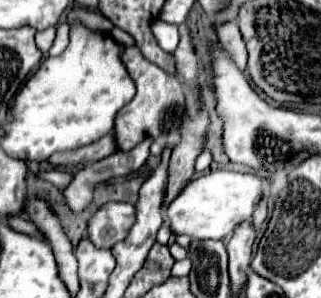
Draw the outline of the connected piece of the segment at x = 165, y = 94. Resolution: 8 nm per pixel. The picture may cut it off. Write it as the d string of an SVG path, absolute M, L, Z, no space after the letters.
M126 46L124 64L132 80L136 82L136 96L132 98L132 102L128 102L128 106L120 110L120 116L116 116L114 134L116 142L120 144L120 150L132 150L144 138L156 140L160 136L166 136L170 130L180 128L178 122L186 116L186 94L176 74L168 74L160 66L144 60L144 56L140 56L140 50L136 46L134 48Z

